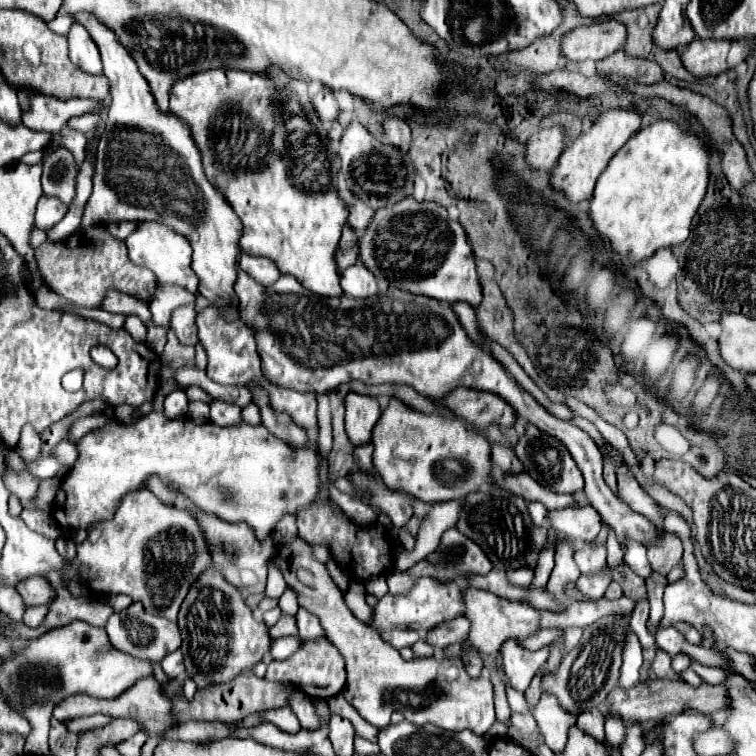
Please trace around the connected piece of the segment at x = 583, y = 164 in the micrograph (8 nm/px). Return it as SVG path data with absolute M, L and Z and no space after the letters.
M622 109L604 111L600 119L590 127L590 131L582 133L578 139L574 139L574 143L568 149L564 149L564 153L558 159L558 165L552 171L550 187L562 193L572 203L590 199L596 179L606 169L608 161L634 133L638 133L638 129L640 129L640 115L636 111L622 111Z

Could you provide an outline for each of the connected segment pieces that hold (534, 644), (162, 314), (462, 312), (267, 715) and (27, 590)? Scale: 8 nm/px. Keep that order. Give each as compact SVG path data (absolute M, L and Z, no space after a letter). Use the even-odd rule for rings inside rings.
M540 629L540 631L536 631L534 635L530 635L526 639L516 639L516 643L526 651L536 651L536 649L546 647L550 641L554 641L562 635L564 635L562 629Z
M158 285L154 289L154 299L150 299L150 313L154 323L158 325L170 325L170 315L176 307L190 303L194 295L188 291L182 291L182 287L170 287L170 285Z
M454 303L452 309L454 309L460 325L464 327L464 331L470 335L470 339L472 339L474 343L480 343L480 341L482 341L482 331L480 331L480 327L478 327L478 323L476 323L476 313L474 313L474 309L470 309L470 305L466 305L466 303Z
M288 707L278 709L270 709L270 711L260 711L260 713L253 713L246 718L235 722L235 730L238 728L251 728L263 722L274 723L276 727L280 727L286 733L298 733L302 727L296 719L296 715Z
M30 577L16 583L16 591L24 599L24 605L50 605L54 599L54 589L44 577Z

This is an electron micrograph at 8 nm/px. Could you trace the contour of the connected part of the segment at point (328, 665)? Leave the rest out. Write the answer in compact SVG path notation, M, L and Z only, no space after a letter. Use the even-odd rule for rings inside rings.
M320 637L320 639L314 639L314 641L302 641L300 649L294 655L290 655L288 659L272 661L268 665L268 673L266 673L264 679L266 681L288 681L294 687L306 691L306 695L330 699L330 697L334 697L342 691L346 671L344 671L344 663L342 663L342 657L340 657L338 649L326 637Z

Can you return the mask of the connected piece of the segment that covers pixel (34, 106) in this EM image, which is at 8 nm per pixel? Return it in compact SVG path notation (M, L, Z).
M30 91L34 99L30 99L30 107L22 109L22 121L32 131L46 131L56 135L72 117L78 117L90 109L100 107L100 101L90 99L58 99L52 95L42 95Z

